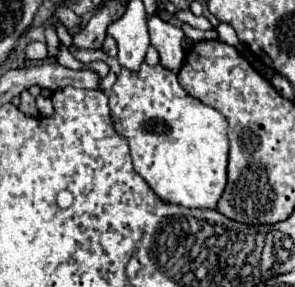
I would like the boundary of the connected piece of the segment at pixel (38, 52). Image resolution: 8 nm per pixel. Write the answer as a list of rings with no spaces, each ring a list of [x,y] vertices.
[[[38,41],[28,43],[24,55],[26,55],[28,61],[40,61],[40,59],[46,59],[46,57],[48,57],[48,53],[46,53],[46,43],[38,43]]]

